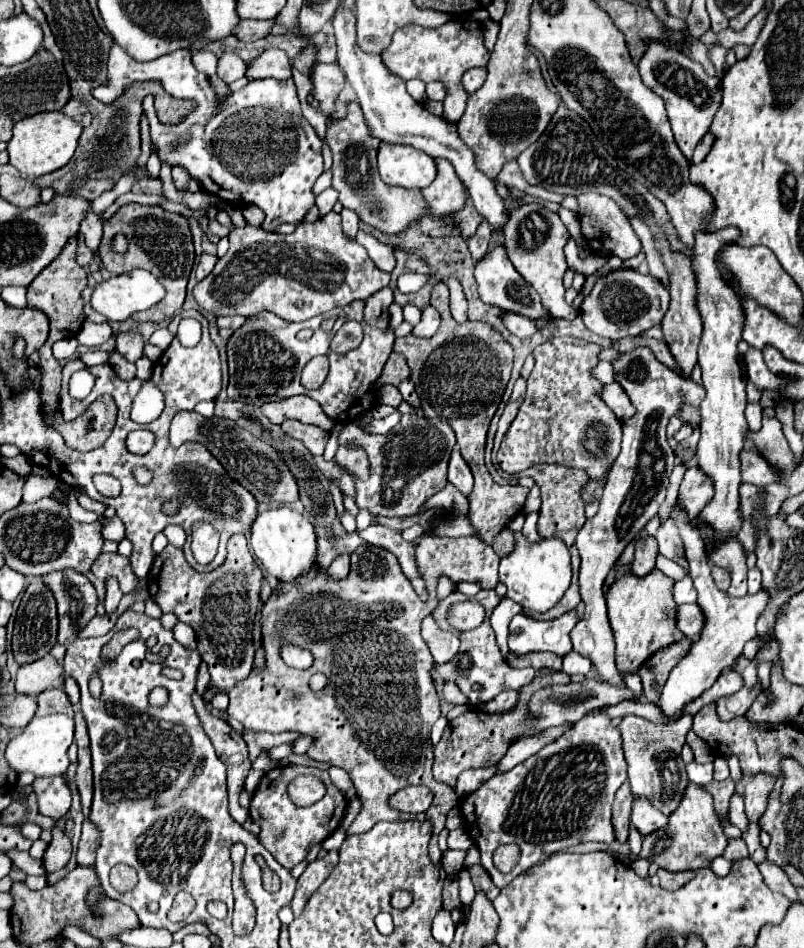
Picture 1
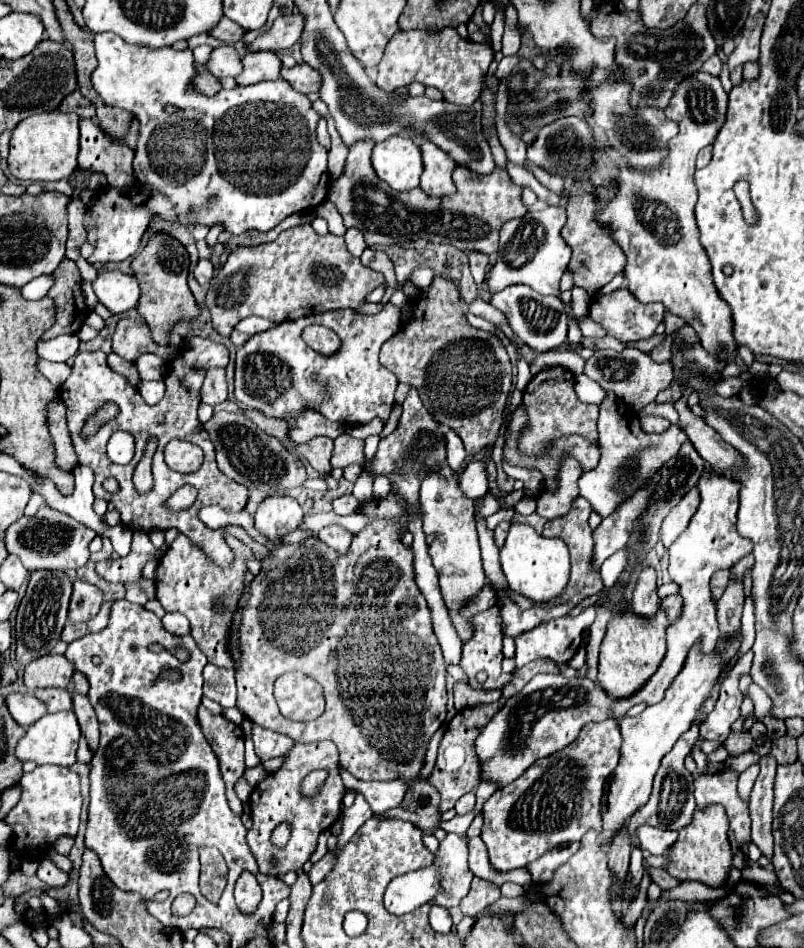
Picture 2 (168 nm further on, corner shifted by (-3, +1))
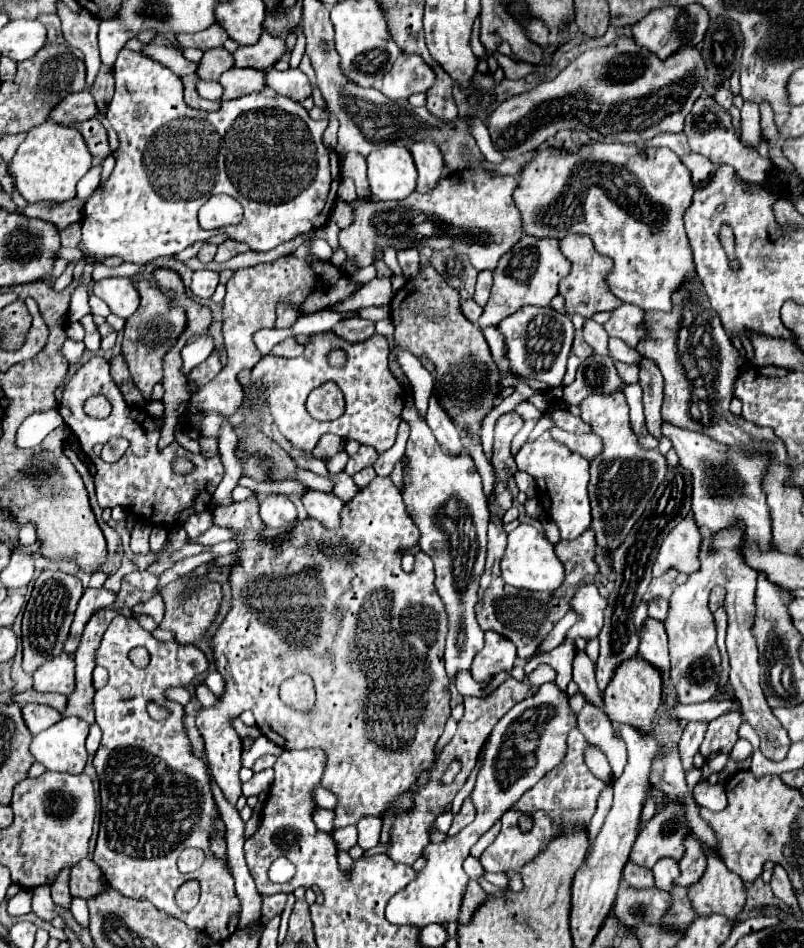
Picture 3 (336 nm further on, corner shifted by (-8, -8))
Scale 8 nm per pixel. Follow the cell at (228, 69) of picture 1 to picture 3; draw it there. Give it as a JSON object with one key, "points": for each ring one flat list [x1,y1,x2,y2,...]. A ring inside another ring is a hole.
{"points":[[211,48,203,52,203,58,197,64,197,76,203,80,217,80,219,74,233,68,231,54,225,48]]}

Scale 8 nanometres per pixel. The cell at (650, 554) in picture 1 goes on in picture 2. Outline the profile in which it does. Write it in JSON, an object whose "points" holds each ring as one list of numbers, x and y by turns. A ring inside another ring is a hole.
{"points":[[642,567,636,587,634,587,634,597,632,597,632,611,646,617,654,615,658,607,658,593,656,593,656,569,654,567]]}

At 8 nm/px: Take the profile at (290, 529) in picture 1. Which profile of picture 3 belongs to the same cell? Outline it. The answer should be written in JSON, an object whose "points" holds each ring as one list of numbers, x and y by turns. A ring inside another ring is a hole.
{"points":[[283,494,267,496,261,502,261,520,265,522,267,528,279,528,283,524,295,522,297,520,295,504]]}

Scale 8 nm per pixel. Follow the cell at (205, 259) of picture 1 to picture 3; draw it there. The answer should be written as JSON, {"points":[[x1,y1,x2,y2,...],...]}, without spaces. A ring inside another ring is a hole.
{"points":[[197,270,197,272,193,272,193,280,191,280,189,288,197,298,211,298,217,284,219,284,219,274,217,272]]}

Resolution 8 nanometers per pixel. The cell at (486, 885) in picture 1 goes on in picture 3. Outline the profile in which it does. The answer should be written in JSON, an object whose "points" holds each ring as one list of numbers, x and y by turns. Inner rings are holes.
{"points":[[471,880,471,882,467,884,465,894,463,894,463,904,461,904,461,912,459,912,459,922,461,922,461,924,469,924,473,912,477,910,477,906,479,906,481,902,485,902,487,898,489,898,489,894,485,894,485,892,481,890,481,886,479,886,475,880]]}

